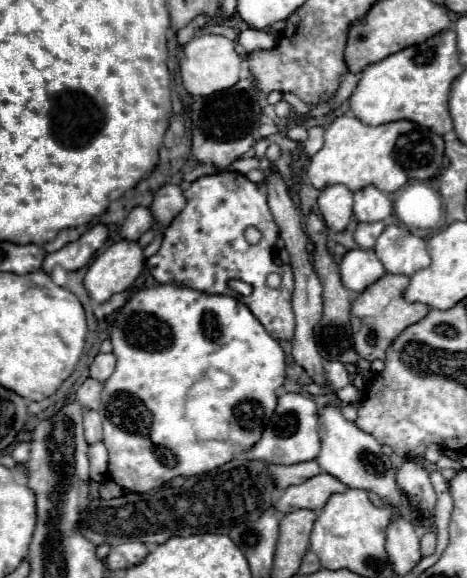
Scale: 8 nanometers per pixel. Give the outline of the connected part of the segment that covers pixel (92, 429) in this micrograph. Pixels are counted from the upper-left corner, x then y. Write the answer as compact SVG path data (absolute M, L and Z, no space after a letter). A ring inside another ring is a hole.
M96 412L84 414L84 436L86 436L88 444L102 440L102 422L100 422L100 416Z

